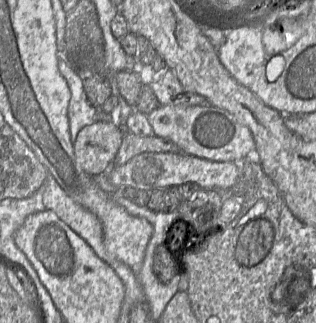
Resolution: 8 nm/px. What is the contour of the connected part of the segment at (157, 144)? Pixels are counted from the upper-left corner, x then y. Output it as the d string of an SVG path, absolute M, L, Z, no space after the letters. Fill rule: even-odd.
M127 134L122 139L122 144L113 161L113 166L122 166L134 156L142 153L181 153L181 149L172 141L157 136L142 137Z

